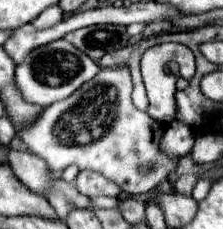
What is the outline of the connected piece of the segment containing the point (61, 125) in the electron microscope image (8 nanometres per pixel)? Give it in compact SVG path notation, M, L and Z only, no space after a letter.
M127 66L119 68L101 68L97 76L85 82L79 90L75 90L69 98L59 100L51 106L45 106L35 122L17 130L19 138L25 142L29 152L37 154L47 162L51 170L65 170L71 164L77 164L81 170L95 170L105 178L113 180L127 194L147 194L159 182L167 180L175 170L177 160L159 152L159 140L163 138L165 126L149 118L147 112L141 112L131 102L133 82Z

